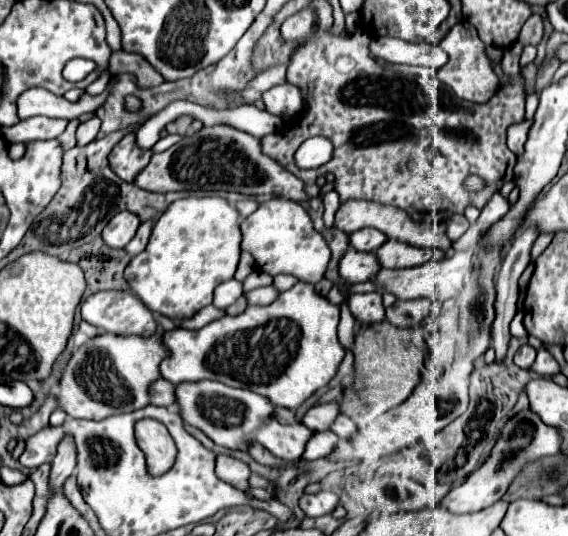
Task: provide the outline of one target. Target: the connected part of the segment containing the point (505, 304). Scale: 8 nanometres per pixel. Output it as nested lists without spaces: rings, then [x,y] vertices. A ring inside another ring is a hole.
[[[526,228],[514,238],[510,250],[506,252],[496,278],[496,318],[492,326],[492,340],[496,348],[496,362],[506,360],[510,342],[510,322],[516,314],[518,302],[518,278],[530,262],[530,246],[536,240],[536,230]]]

